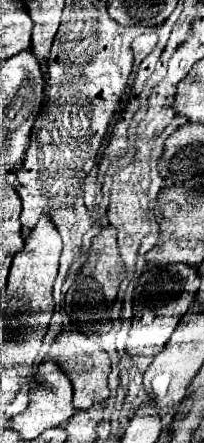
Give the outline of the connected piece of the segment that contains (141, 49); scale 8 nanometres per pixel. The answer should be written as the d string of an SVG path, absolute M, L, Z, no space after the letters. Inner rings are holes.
M145 33L145 35L139 35L133 43L131 43L131 51L133 51L133 65L135 69L139 67L139 63L147 57L147 53L155 47L157 43L157 35L155 33Z

